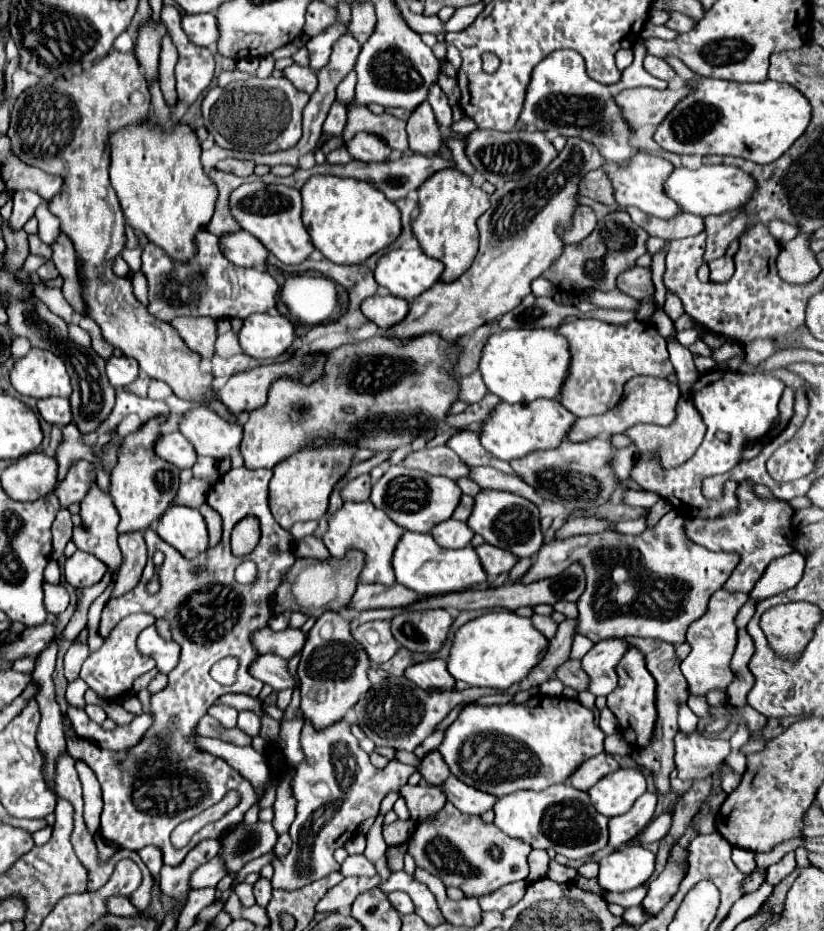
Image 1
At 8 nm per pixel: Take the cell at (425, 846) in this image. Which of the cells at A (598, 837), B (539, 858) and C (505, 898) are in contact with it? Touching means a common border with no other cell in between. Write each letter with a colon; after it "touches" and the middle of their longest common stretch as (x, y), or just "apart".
A: touches (512, 836)
B: touches (528, 864)
C: touches (502, 885)

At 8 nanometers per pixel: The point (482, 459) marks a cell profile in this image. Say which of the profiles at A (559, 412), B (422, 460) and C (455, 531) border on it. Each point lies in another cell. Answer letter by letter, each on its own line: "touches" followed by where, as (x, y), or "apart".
A: touches (489, 451)
B: touches (458, 455)
C: apart

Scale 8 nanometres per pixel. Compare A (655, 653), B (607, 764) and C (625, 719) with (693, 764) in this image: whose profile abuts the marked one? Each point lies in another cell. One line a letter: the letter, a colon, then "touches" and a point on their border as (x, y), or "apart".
A: touches (674, 750)
B: apart
C: apart

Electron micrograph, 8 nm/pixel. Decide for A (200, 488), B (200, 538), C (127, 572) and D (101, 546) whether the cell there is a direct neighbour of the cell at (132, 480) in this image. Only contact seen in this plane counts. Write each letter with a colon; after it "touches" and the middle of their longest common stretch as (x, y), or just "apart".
A: touches (177, 492)
B: touches (166, 510)
C: touches (131, 531)
D: touches (117, 512)

